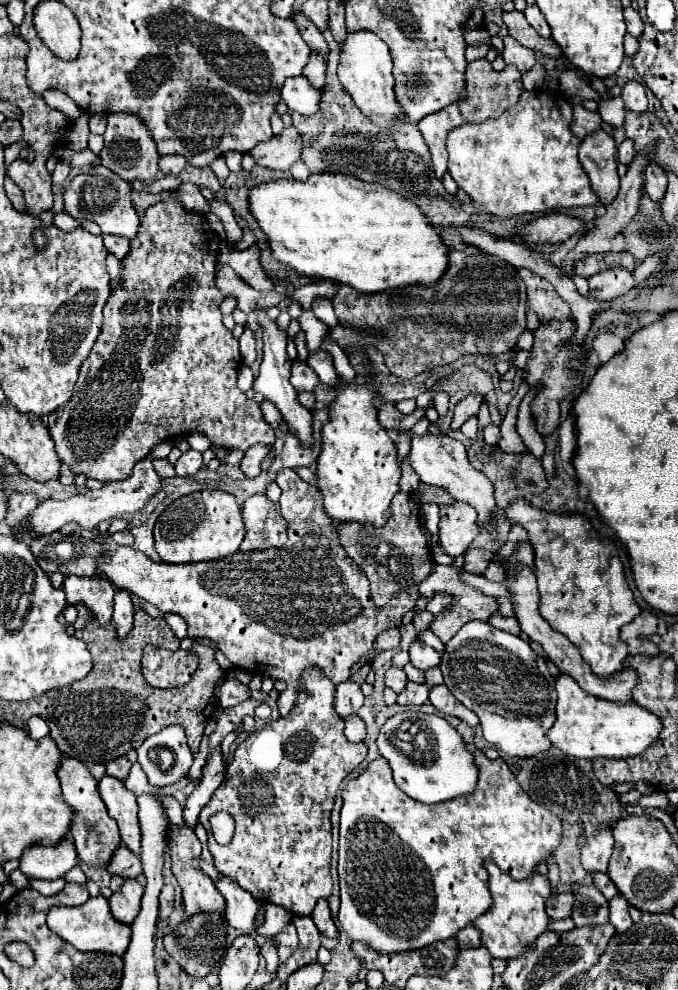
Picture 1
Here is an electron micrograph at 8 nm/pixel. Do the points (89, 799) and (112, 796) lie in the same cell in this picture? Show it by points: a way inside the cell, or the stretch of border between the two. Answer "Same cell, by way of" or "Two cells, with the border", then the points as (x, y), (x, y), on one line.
Two cells, with the border (97, 782), (100, 797), (108, 808), (109, 816), (117, 821), (120, 828), (120, 837), (123, 844)

